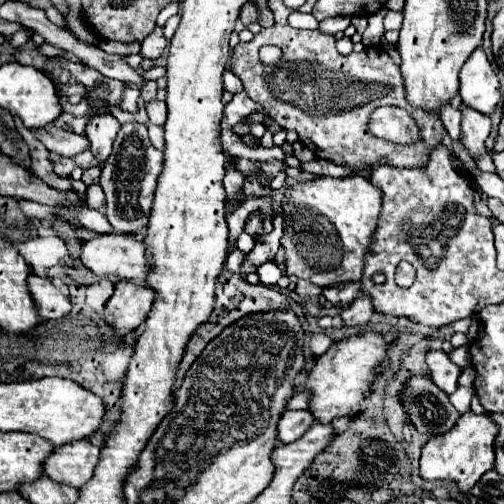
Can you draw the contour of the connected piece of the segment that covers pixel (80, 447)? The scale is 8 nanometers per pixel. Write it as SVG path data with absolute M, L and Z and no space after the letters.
M89 440L79 444L67 444L67 448L55 448L43 462L43 472L59 484L81 488L89 482L95 464L99 462L99 448Z

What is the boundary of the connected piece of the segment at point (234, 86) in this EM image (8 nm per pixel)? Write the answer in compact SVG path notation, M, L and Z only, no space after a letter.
M225 70L225 72L223 72L223 88L225 88L225 90L229 90L229 92L233 92L233 94L243 92L241 80L239 80L233 72L229 72L229 70Z

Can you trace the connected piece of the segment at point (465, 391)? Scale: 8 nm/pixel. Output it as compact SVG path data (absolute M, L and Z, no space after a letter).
M459 386L451 396L451 404L471 404L471 398L473 398L473 392L465 386Z

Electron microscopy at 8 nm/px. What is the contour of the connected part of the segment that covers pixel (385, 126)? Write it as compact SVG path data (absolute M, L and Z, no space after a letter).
M395 106L377 108L369 118L369 126L375 136L387 138L395 144L413 144L421 140L417 124L411 118L411 114Z

